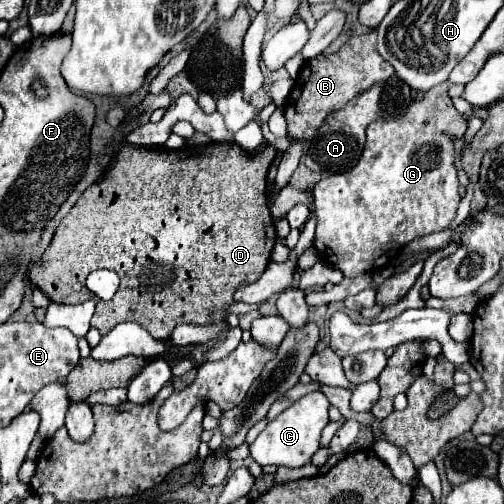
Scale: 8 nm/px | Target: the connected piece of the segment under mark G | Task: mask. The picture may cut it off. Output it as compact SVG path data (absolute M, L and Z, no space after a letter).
M440 83L424 93L420 101L412 101L408 111L392 121L380 119L366 129L366 147L352 171L320 179L314 189L317 226L314 247L324 263L334 265L344 277L378 271L388 265L400 249L420 235L436 233L456 215L460 203L458 177L452 163L454 141L460 139L468 127L462 115L454 109L448 95L450 83Z

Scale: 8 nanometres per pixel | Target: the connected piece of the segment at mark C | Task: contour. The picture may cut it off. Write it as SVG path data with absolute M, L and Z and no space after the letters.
M314 391L304 395L292 407L282 411L276 419L268 423L268 427L256 437L254 445L250 445L250 453L260 465L284 465L284 467L302 467L310 463L310 457L320 447L320 433L328 425L328 409L330 403L324 393Z

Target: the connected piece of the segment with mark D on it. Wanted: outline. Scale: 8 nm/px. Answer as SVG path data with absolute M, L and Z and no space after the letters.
M124 143L110 171L94 181L72 211L62 219L46 251L44 267L32 273L32 285L50 301L60 305L78 305L94 295L86 289L86 275L94 269L112 269L120 275L120 289L114 299L98 301L92 327L106 335L118 323L134 321L144 327L152 339L166 341L180 323L212 323L214 305L228 307L238 285L254 283L268 267L276 243L276 223L268 207L266 175L276 157L276 145L268 143L256 153L244 153L236 143L208 143L172 151L166 147L134 147Z

